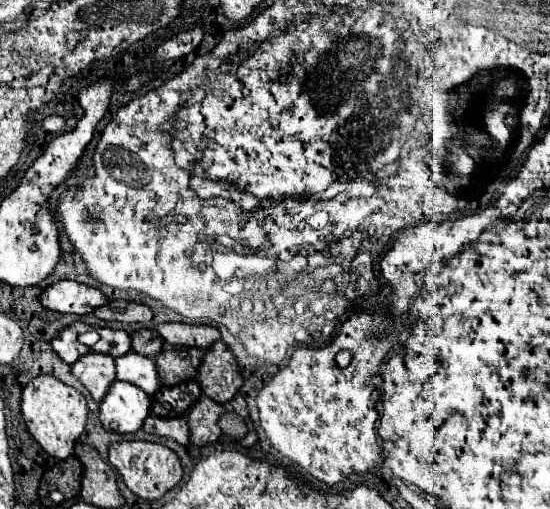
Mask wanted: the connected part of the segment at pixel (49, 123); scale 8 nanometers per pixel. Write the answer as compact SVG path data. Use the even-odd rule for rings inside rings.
M49 115L49 117L43 117L43 119L39 121L39 125L41 125L45 131L59 133L59 131L63 131L65 119L63 119L63 117L59 117L59 115Z

